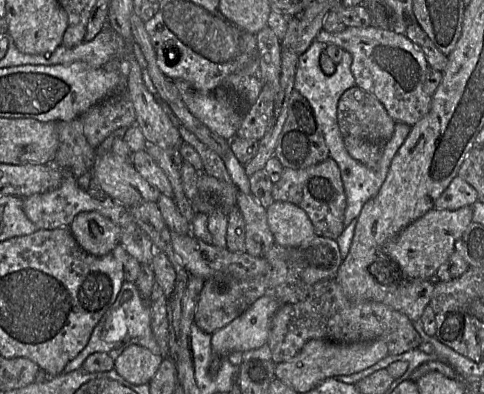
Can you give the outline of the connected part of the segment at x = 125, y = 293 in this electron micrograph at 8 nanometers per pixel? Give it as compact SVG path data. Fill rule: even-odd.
M124 281L115 302L94 327L87 345L74 359L66 364L64 373L80 369L86 358L95 352L107 353L115 361L125 348L133 344L145 347L154 354L160 354L160 348L151 329L149 301L141 298L135 283Z

